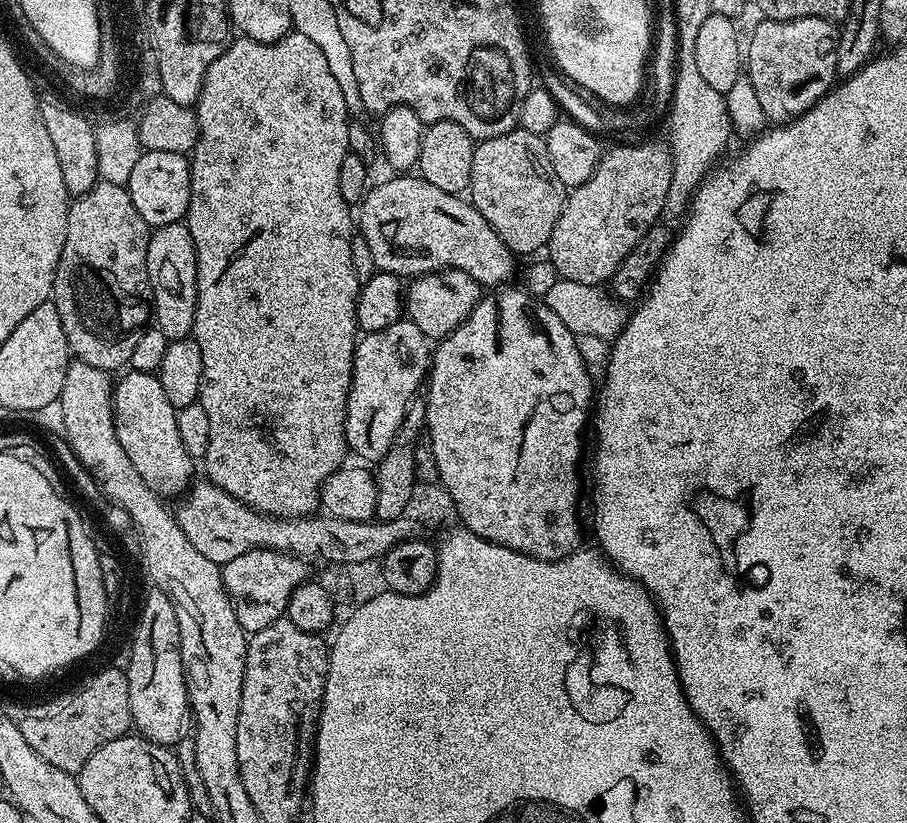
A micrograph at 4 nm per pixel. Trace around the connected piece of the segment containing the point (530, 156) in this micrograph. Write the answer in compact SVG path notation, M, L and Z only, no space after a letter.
M517 126L506 134L479 141L474 150L470 182L470 202L517 257L528 256L539 248L541 251L547 245L554 222L558 222L558 214L564 209L566 189L558 182L554 166L550 166L543 136Z

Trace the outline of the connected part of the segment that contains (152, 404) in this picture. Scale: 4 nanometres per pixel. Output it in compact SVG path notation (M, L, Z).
M125 371L121 380L114 384L112 407L116 410L116 433L122 450L126 450L130 462L142 474L142 482L150 486L162 498L168 496L183 497L193 483L192 464L194 457L182 446L182 437L178 435L178 411L166 398L162 390L159 375L150 372Z

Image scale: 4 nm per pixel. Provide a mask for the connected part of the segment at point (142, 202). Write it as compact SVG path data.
M170 150L141 151L126 187L130 202L134 202L134 210L138 210L138 214L142 214L144 221L153 229L181 223L188 215L192 197L192 165L189 157Z

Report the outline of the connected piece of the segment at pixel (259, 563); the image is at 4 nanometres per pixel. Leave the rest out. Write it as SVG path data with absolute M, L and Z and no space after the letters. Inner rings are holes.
M251 548L246 554L238 554L238 558L230 558L230 562L223 564L224 585L245 633L262 630L262 626L270 626L270 622L287 613L294 590L309 579L308 568L309 565L299 556L291 556L276 548Z

